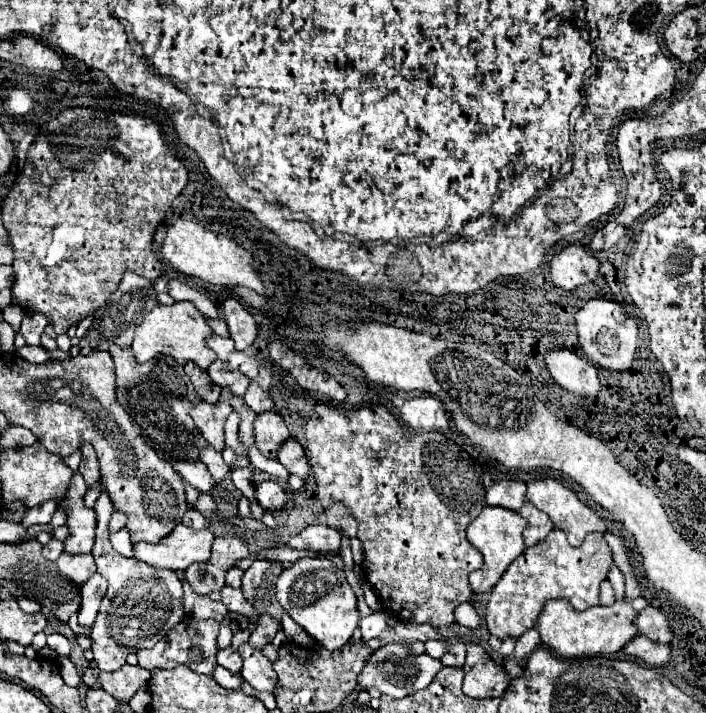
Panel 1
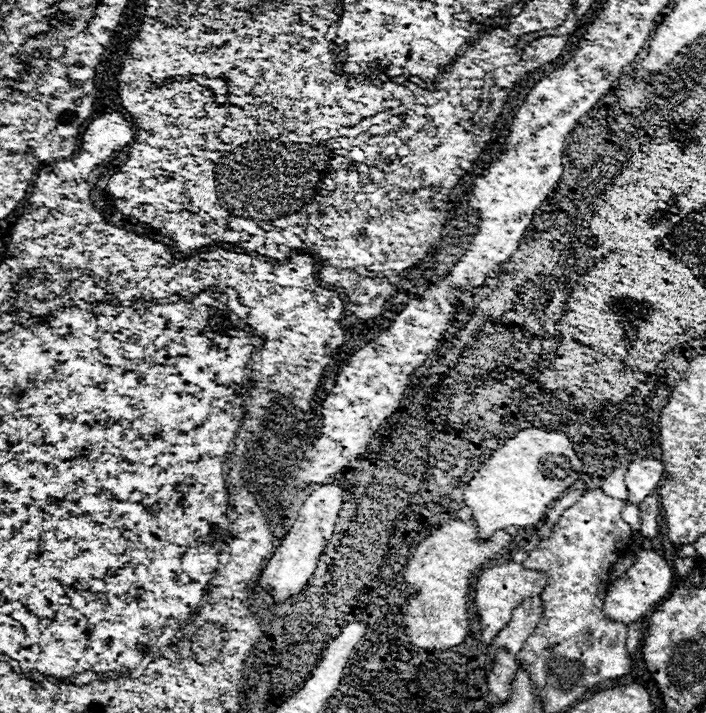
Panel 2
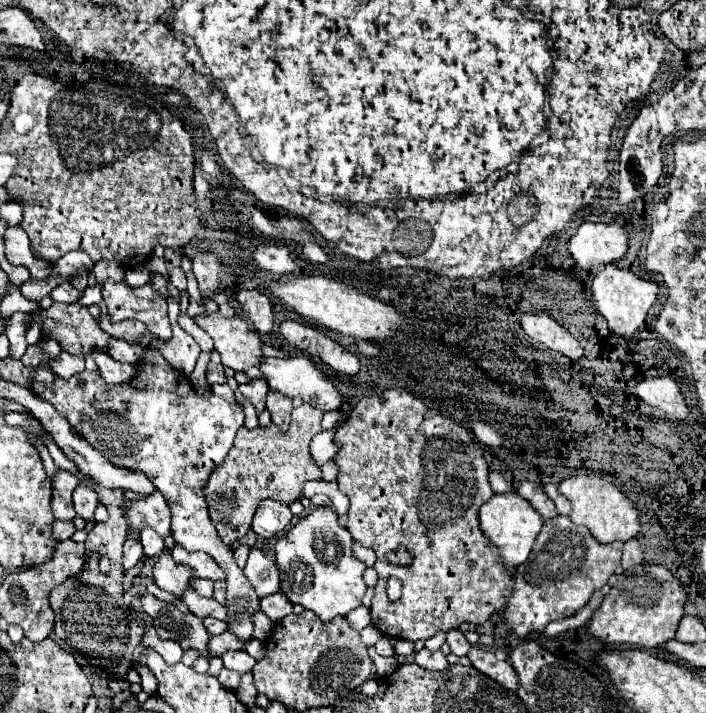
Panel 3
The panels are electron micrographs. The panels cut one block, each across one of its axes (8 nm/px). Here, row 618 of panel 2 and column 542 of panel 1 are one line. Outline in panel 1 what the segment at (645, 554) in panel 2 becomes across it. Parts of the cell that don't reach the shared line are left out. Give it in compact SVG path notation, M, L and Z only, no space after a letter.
M550 600L538 622L536 622L536 630L542 636L542 642L556 652L560 658L582 658L582 656L612 656L618 650L624 648L624 644L628 644L634 636L638 636L636 630L636 620L638 612L634 612L634 608L630 606L630 602L624 600L616 600L612 606L602 608L602 606L592 606L588 610L574 610L572 604L568 604L568 600Z

